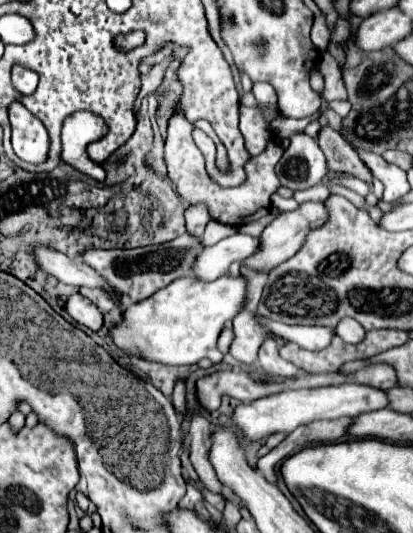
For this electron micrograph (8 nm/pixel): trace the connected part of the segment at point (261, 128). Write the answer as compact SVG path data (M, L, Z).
M240 108L240 132L244 136L244 146L250 150L248 154L258 156L266 150L268 138L272 138L270 124L264 120L258 108Z

